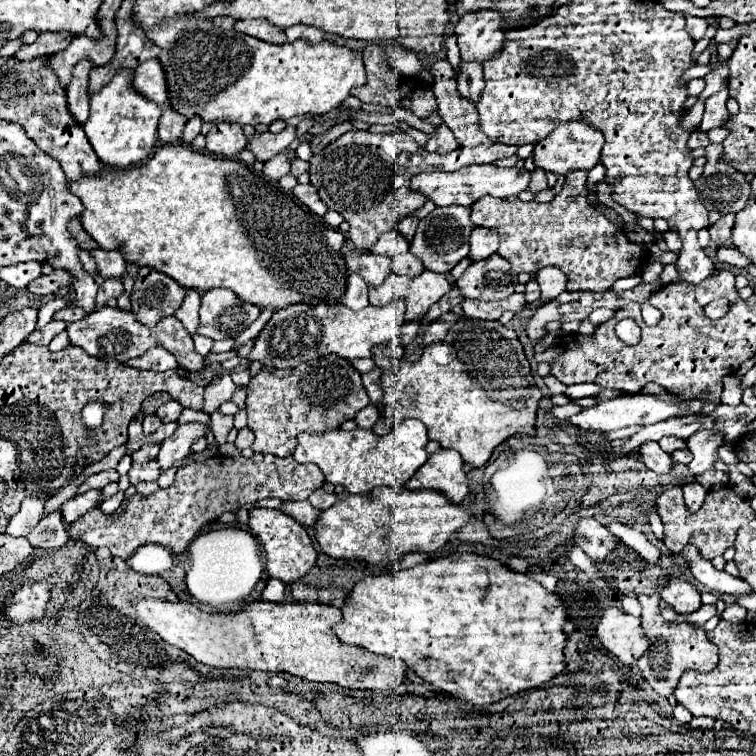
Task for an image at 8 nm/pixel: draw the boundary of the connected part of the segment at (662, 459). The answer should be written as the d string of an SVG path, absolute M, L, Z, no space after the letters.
M644 442L644 444L640 446L638 454L642 456L644 464L646 464L650 470L654 470L656 474L664 474L664 472L670 470L670 466L672 466L670 456L658 446L658 442Z

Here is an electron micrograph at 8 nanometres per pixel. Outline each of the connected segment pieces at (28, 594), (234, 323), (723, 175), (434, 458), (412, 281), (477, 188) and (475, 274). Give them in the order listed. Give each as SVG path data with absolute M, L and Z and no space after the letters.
M34 582L24 584L6 604L4 618L12 622L26 622L34 618L42 618L48 602L50 584L46 582Z
M212 288L202 294L198 334L212 340L238 336L260 316L260 308L242 302L228 288Z
M720 144L706 146L706 166L702 176L694 182L700 202L710 212L712 224L728 212L740 212L750 196L750 184L736 168L720 164Z
M438 450L430 454L428 462L408 480L408 488L434 488L448 496L450 502L460 504L468 492L464 460L456 450Z
M424 270L420 276L400 276L392 272L380 288L368 288L368 292L372 306L386 306L400 296L406 298L406 320L416 320L450 288L452 284L446 274Z
M494 164L488 166L466 166L458 172L426 172L412 178L412 188L422 192L426 198L434 200L436 206L472 206L482 196L496 196L496 198L508 198L518 196L522 190L528 188L532 178L532 172L526 168L500 168Z
M500 254L472 262L466 272L456 280L464 298L502 300L514 292L518 278L512 274L510 262Z

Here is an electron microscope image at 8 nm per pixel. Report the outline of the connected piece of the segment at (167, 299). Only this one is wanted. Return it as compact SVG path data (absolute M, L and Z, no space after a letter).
M140 268L134 292L132 292L132 312L146 326L154 326L160 318L172 316L182 304L184 288L176 284L166 274L154 268Z

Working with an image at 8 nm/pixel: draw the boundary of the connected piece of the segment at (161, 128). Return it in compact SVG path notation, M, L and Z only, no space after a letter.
M166 106L166 108L164 108L164 114L162 114L162 118L160 118L160 124L158 124L158 138L160 138L162 142L166 142L166 144L180 140L182 130L184 130L184 124L186 124L186 120L184 120L180 114L172 112L172 110Z

